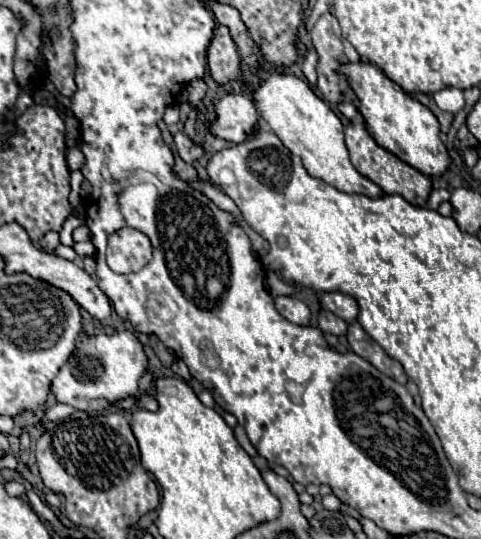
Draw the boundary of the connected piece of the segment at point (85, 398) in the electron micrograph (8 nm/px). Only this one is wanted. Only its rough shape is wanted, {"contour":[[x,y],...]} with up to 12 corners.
{"contour":[[129,330],[79,338],[57,402],[101,414],[141,396],[149,360]]}

